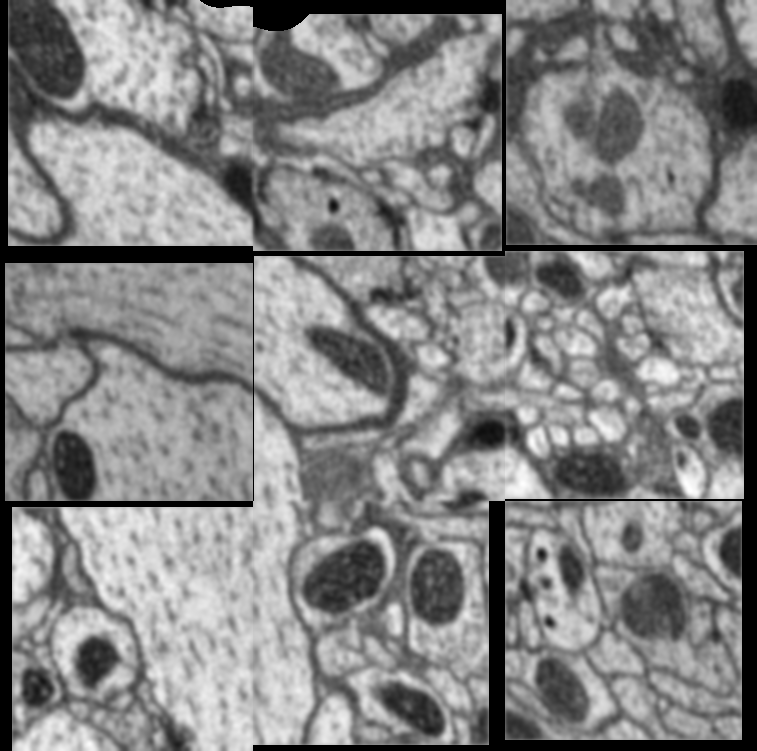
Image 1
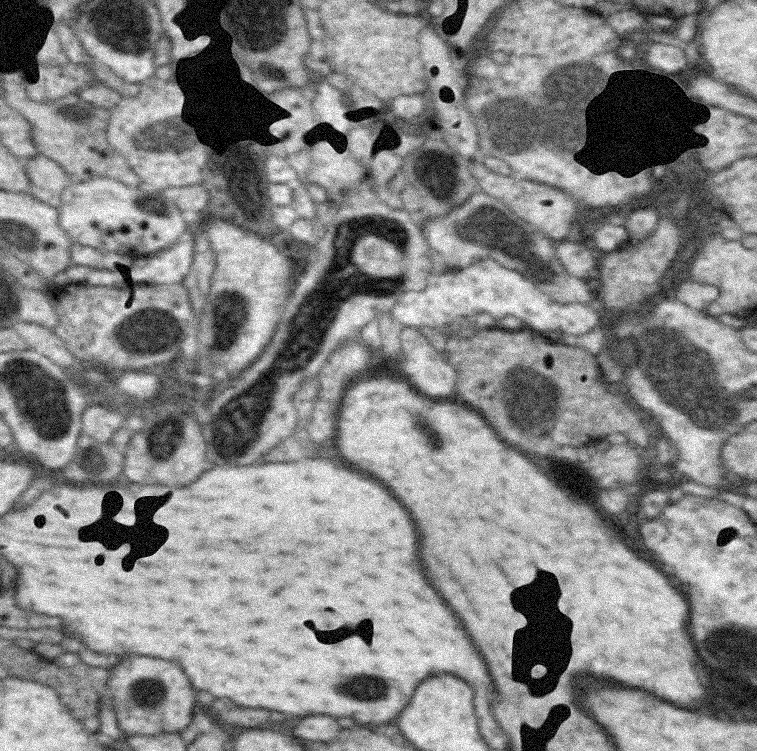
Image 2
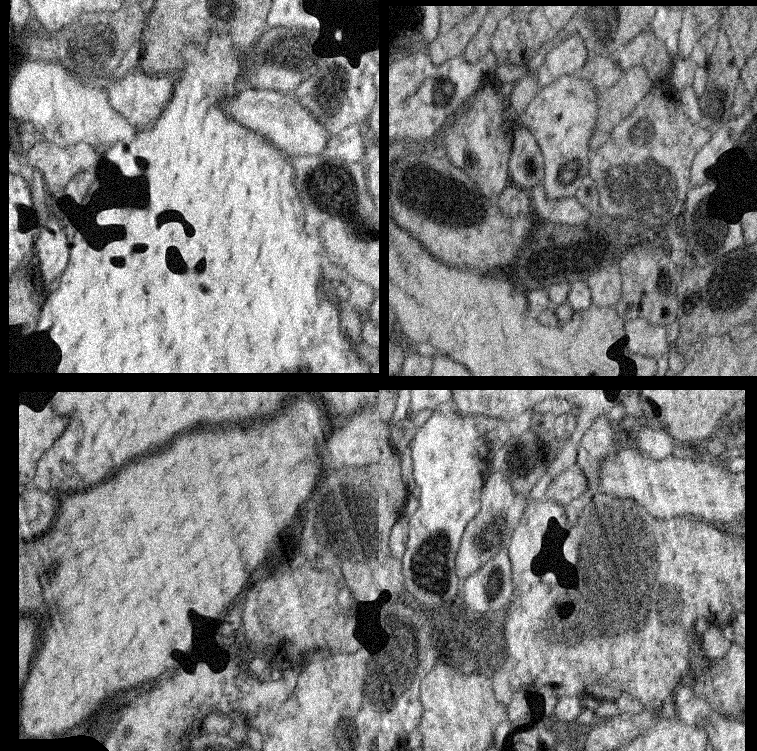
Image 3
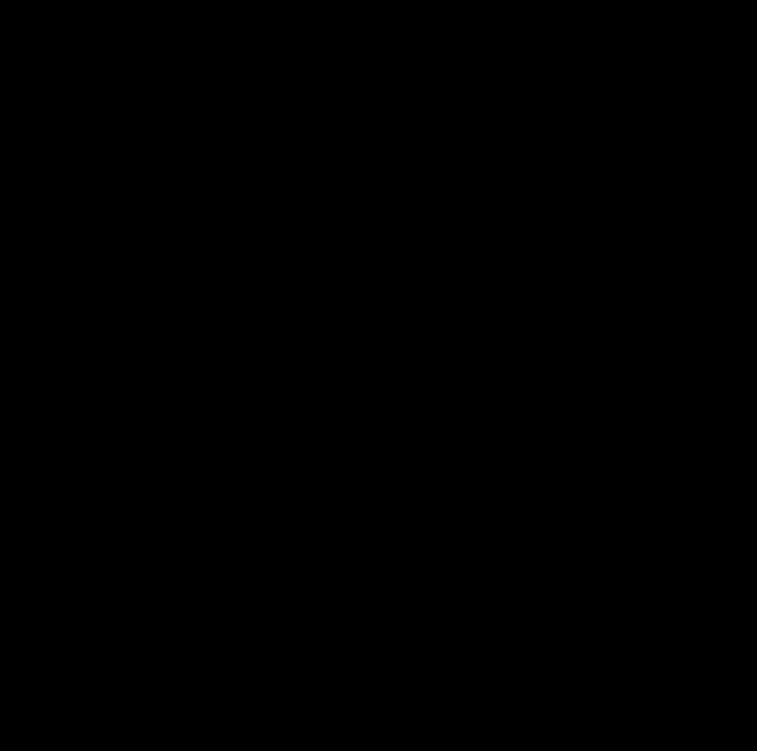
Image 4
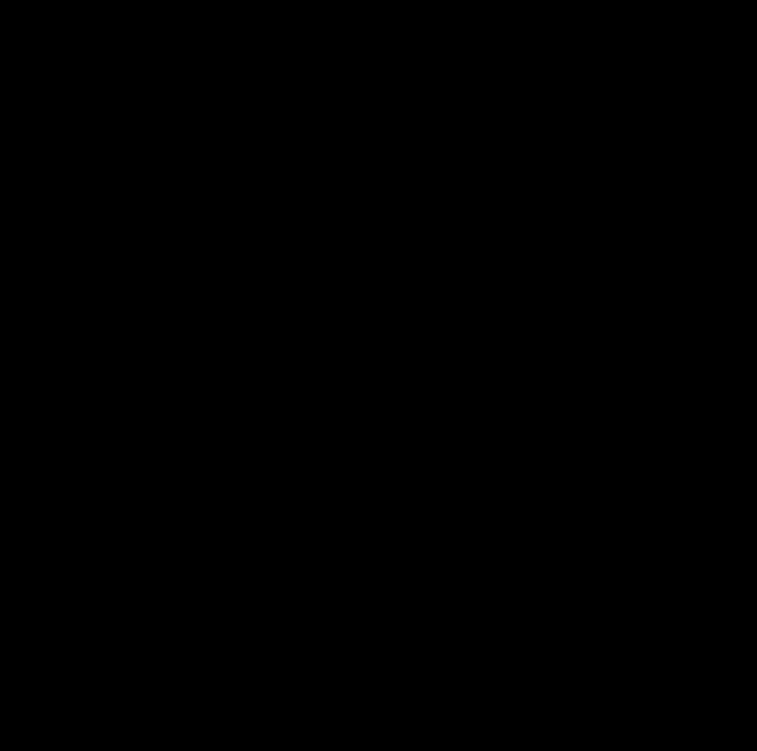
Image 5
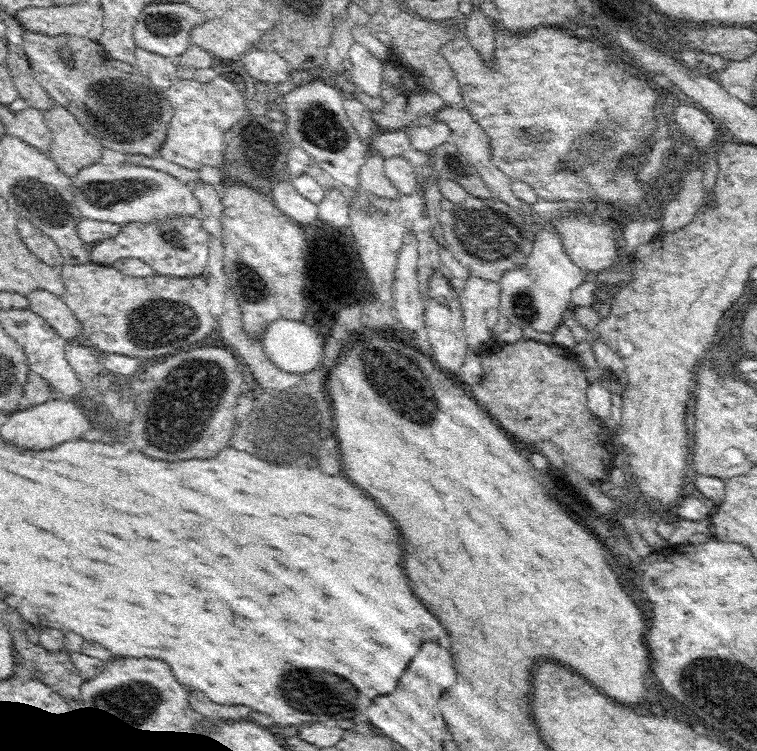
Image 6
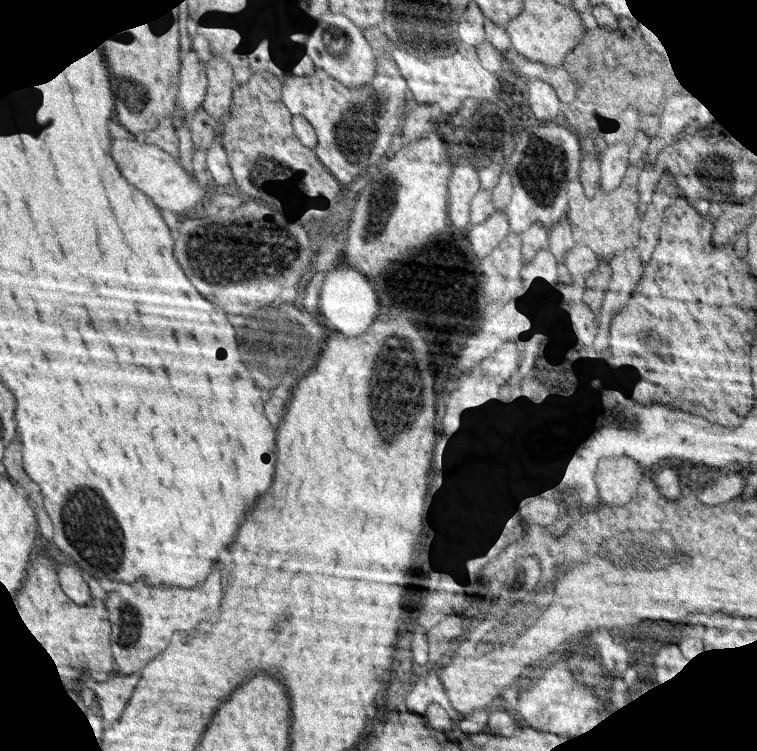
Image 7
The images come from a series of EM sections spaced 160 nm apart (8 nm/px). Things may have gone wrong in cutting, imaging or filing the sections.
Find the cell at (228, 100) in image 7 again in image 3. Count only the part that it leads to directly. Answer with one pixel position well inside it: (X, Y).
(441, 50)

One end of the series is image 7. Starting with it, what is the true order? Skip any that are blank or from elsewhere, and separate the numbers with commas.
7, 6, 1, 2, 3

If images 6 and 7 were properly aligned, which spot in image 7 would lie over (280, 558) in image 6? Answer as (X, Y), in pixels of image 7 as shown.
(175, 416)

